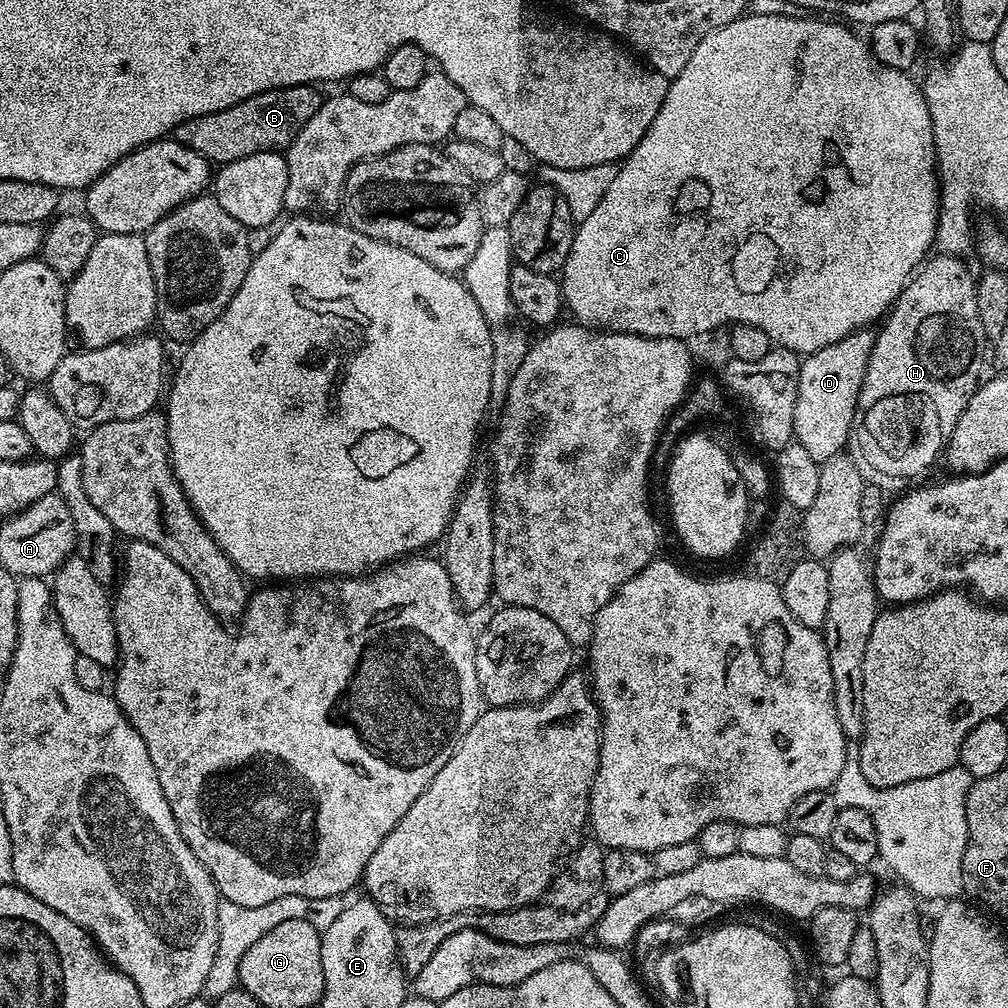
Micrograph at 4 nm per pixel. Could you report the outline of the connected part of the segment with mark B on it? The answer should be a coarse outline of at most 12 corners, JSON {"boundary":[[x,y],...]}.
{"boundary":[[311,84],[183,120],[174,139],[216,166],[287,149],[319,110]]}

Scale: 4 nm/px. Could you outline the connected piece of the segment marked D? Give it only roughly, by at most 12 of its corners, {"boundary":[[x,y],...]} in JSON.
{"boundary":[[876,332],[801,359],[794,440],[823,462],[847,449]]}

